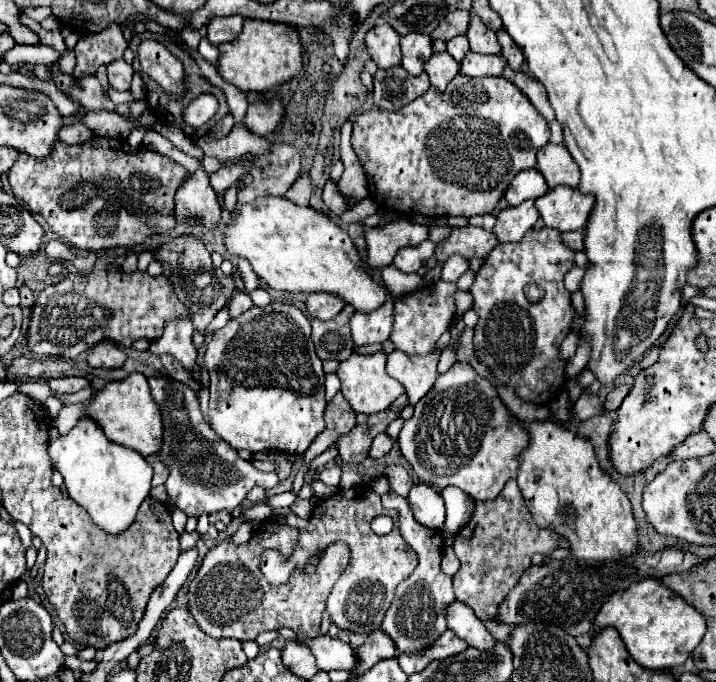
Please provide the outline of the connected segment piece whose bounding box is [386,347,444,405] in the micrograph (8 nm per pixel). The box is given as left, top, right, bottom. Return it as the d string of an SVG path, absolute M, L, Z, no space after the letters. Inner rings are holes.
M434 347L426 355L408 355L400 349L394 349L388 355L386 371L390 377L398 379L406 387L406 393L408 393L412 405L416 405L434 385L434 381L438 377L436 365L438 365L442 351L444 349Z

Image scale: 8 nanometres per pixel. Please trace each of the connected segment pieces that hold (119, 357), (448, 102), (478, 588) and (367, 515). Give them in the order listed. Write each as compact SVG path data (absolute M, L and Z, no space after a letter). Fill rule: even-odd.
M102 341L100 345L88 351L88 365L90 367L121 367L126 361L126 353L112 345L112 341Z
M456 75L442 93L430 87L424 97L414 99L398 111L368 109L354 117L352 147L368 179L370 199L398 215L424 217L474 217L494 213L512 179L536 165L536 153L550 141L548 123L532 109L520 89L504 77L470 79Z
M510 479L494 501L476 501L476 511L468 525L456 533L454 551L460 559L460 569L454 575L453 589L458 601L472 607L482 621L498 623L498 607L518 579L532 565L534 553L552 553L558 547L558 533L540 529L522 497L516 479Z
M362 485L362 487L352 487L352 489L340 489L336 495L318 501L306 529L300 531L300 545L296 547L292 557L286 561L290 565L284 565L284 559L280 557L278 551L266 549L262 553L260 569L272 585L282 585L288 581L288 575L292 573L292 565L304 573L308 567L308 561L314 555L318 555L324 547L328 547L330 543L336 543L336 541L344 541L350 547L350 563L344 569L344 573L340 575L340 579L336 581L336 585L328 597L326 611L330 613L332 623L338 625L340 629L370 635L372 631L380 629L388 607L392 605L396 587L416 567L416 553L414 553L414 549L410 549L410 545L400 535L398 513L386 511L380 503L380 495L376 495L370 487ZM382 513L388 513L394 519L392 533L388 533L384 537L376 535L370 529L370 521Z

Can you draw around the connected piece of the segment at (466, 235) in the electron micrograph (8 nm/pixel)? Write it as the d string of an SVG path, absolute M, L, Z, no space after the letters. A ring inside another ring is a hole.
M450 227L450 235L436 245L436 259L442 265L452 255L462 255L466 259L486 257L496 243L496 235L482 227Z

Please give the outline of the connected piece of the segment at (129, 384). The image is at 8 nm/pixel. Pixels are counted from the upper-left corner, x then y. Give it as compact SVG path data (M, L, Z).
M126 377L124 381L114 381L106 385L102 391L96 391L92 401L84 407L82 415L94 419L96 425L104 431L104 435L112 443L134 449L144 457L156 455L160 451L162 417L158 405L150 397L150 387L146 377Z

